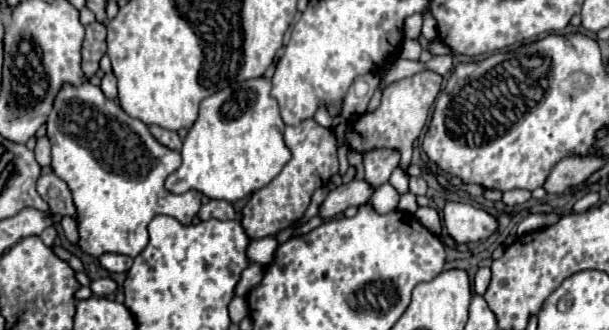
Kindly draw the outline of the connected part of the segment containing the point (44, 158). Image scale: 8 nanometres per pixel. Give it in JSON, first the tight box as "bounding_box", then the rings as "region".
{"bounding_box":[35,138,51,168],"region":[[[39,138],[35,146],[35,160],[41,164],[41,168],[49,168],[51,164],[51,144],[47,138]]]}

